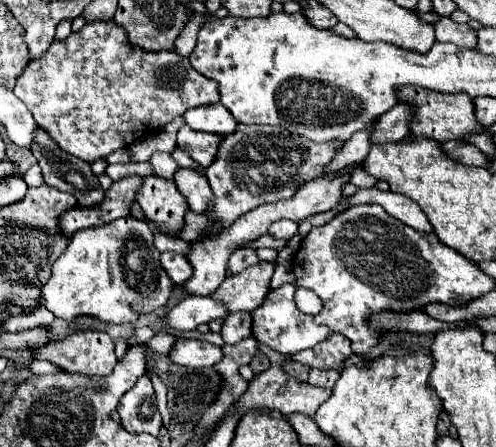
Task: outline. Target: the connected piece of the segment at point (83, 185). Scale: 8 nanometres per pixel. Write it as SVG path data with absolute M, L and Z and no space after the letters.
M38 127L38 135L34 135L34 145L30 145L30 151L38 159L38 165L42 169L42 177L44 177L46 185L50 185L58 191L72 193L78 199L78 205L82 205L82 207L96 207L102 203L104 189L100 187L98 177L92 173L90 165L86 165L86 163L82 163L82 159L74 159L74 155L62 151L50 139L50 135L46 135L46 131L42 131L42 127Z

